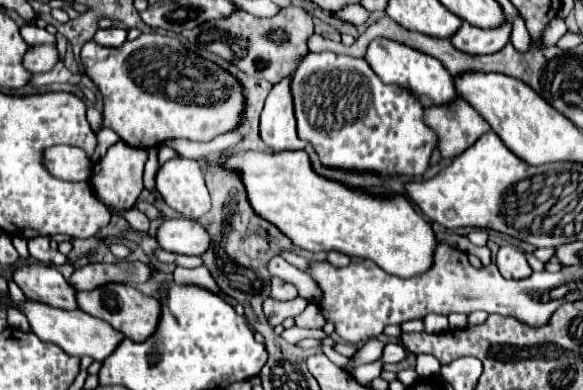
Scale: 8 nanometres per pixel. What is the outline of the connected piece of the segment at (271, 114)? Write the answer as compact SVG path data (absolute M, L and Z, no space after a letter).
M292 74L280 80L268 94L260 118L260 136L274 150L300 150L306 146L296 134L296 116L290 92Z

